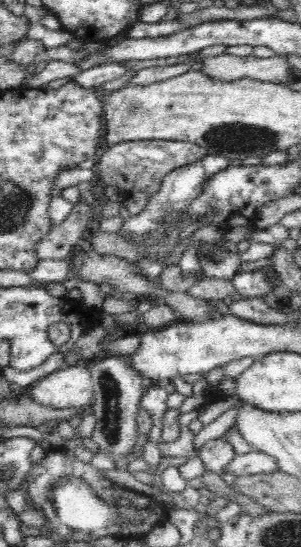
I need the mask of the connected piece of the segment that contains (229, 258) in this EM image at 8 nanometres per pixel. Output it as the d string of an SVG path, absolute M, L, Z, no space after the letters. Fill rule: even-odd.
M220 241L215 244L203 243L197 248L200 275L214 279L232 279L242 265L240 252L228 251Z

